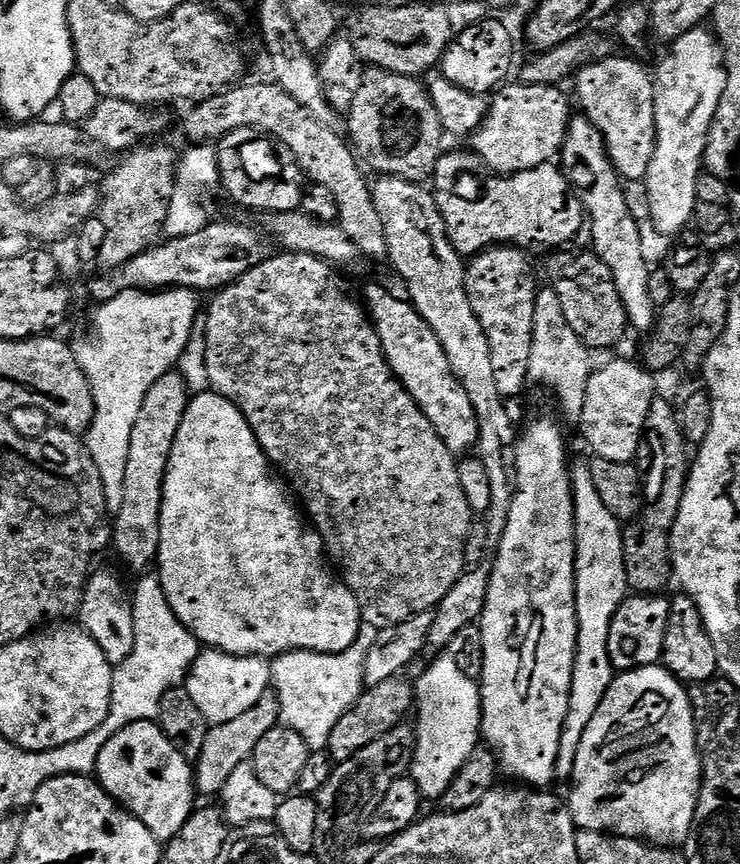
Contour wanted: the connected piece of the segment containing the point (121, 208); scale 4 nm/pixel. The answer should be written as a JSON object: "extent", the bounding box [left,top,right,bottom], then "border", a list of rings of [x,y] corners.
{"extent":[98,142,178,270],"border":[[[148,142],[132,149],[124,160],[99,185],[100,211],[98,217],[106,224],[106,240],[102,245],[99,267],[111,270],[130,262],[161,239],[176,193],[178,152],[160,142]]]}

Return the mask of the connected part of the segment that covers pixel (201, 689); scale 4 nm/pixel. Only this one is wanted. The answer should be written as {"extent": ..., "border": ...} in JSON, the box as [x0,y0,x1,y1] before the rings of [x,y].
{"extent":[186,650,273,725],"border":[[[204,650],[188,671],[186,687],[209,725],[225,724],[250,710],[273,687],[272,665],[262,656],[232,656],[228,652]]]}

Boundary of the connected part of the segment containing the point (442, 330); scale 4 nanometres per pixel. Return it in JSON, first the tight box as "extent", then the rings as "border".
{"extent":[372,176,518,542],"border":[[[380,176],[377,181],[372,184],[372,197],[386,226],[387,257],[404,279],[412,307],[432,327],[438,342],[442,342],[446,362],[450,362],[454,378],[462,382],[462,390],[466,390],[470,406],[474,406],[474,414],[478,414],[478,458],[490,478],[486,527],[489,541],[499,542],[504,536],[510,506],[518,490],[518,428],[516,432],[516,424],[508,413],[509,401],[498,394],[494,365],[490,359],[490,342],[486,330],[482,330],[482,322],[478,322],[470,306],[465,284],[465,257],[454,250],[435,195],[429,189],[427,192],[424,184],[399,180],[397,176]]]}

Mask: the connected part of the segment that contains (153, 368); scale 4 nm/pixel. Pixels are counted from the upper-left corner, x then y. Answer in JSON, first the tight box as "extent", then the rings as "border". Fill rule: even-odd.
{"extent":[75,288,202,513],"border":[[[191,288],[123,292],[118,294],[118,298],[105,300],[97,307],[100,309],[92,320],[92,333],[75,341],[76,361],[90,382],[96,403],[96,414],[86,433],[86,443],[88,453],[102,474],[102,490],[106,490],[109,513],[122,510],[126,494],[126,458],[130,458],[130,434],[134,431],[138,410],[142,410],[142,402],[146,402],[150,386],[154,386],[162,374],[173,371],[179,365],[180,355],[186,350],[186,342],[192,337],[192,328],[201,315],[202,304],[200,308],[196,296]]]}

